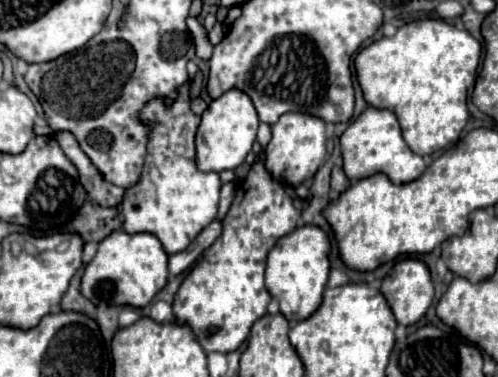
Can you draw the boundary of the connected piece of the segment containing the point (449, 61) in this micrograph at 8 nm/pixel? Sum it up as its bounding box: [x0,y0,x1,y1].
[354,18,482,156]

